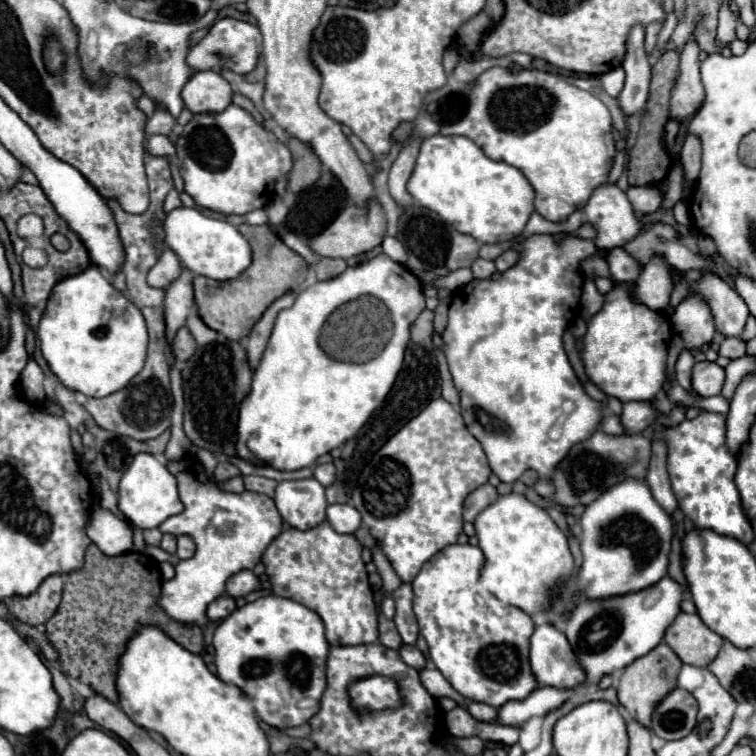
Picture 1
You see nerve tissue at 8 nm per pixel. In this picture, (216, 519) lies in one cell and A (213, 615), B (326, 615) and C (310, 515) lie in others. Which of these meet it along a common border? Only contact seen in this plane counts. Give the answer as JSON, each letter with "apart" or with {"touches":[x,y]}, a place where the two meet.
{"A":{"touches":[207,607]},"B":{"touches":[269,544]},"C":{"touches":[279,512]}}

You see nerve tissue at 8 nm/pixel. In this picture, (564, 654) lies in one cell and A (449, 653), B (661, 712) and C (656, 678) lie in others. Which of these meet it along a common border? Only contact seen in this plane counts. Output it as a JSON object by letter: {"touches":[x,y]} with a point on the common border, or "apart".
{"A":{"touches":[528,656]},"B":"apart","C":"apart"}

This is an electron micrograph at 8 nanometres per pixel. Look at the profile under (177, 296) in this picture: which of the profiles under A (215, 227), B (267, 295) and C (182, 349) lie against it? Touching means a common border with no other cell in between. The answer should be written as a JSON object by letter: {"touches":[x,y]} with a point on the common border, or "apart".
{"A":{"touches":[188,271]},"B":{"touches":[193,293]},"C":{"touches":[175,335]}}

